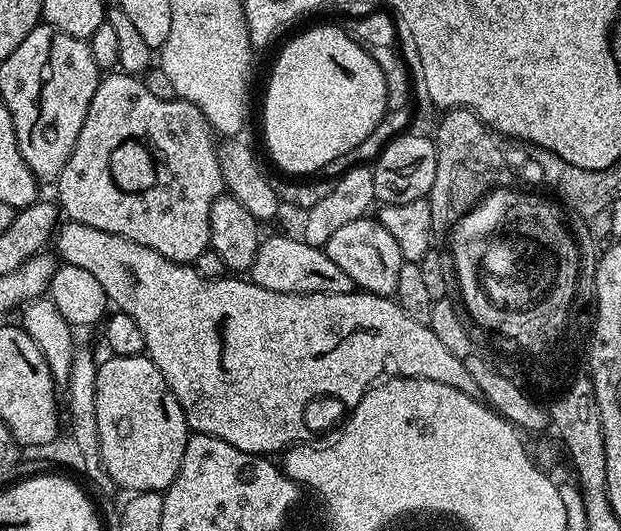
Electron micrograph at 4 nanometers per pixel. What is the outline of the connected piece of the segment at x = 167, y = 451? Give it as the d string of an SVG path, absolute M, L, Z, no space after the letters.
M107 356L99 362L97 372L97 436L101 440L101 460L120 491L138 492L158 490L165 492L173 484L185 456L185 444L189 437L189 427L177 396L165 384L165 376L153 364L153 360L137 356Z

